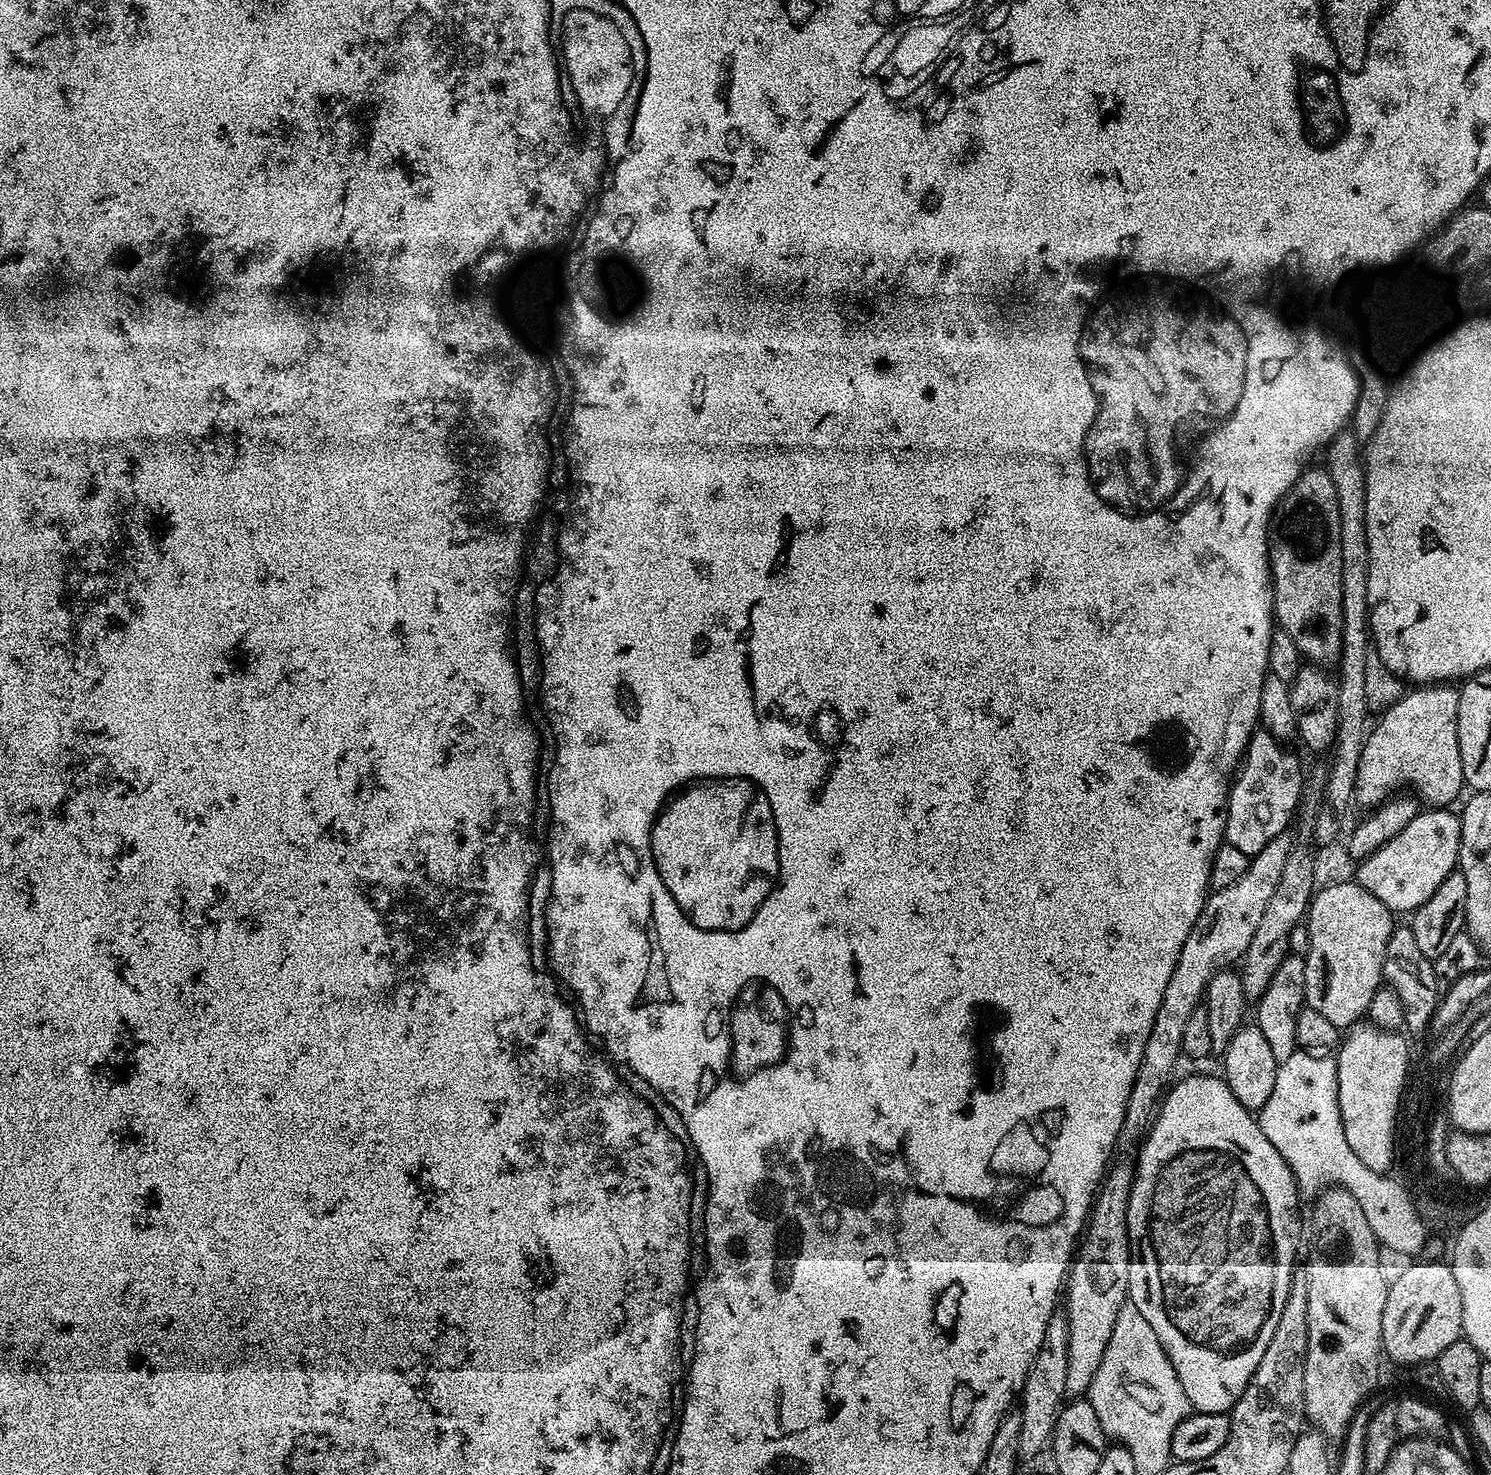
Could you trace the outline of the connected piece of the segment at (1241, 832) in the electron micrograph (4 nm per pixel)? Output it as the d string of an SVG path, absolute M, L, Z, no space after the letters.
M1257 731L1248 741L1242 763L1230 781L1224 813L1226 840L1250 858L1276 835L1289 831L1300 806L1306 776L1302 768L1300 772L1299 758L1284 748L1287 747L1267 732Z

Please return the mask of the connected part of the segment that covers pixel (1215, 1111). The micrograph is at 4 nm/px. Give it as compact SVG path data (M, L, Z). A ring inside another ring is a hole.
M1219 1075L1188 1076L1185 1080L1176 1082L1177 1080L1163 1093L1158 1111L1139 1145L1140 1153L1136 1156L1136 1164L1134 1163L1132 1189L1126 1210L1130 1250L1128 1300L1136 1307L1138 1314L1142 1314L1146 1322L1150 1322L1154 1334L1158 1334L1158 1342L1162 1342L1162 1350L1166 1350L1166 1358L1170 1366L1174 1366L1174 1374L1178 1374L1178 1382L1182 1382L1182 1390L1186 1390L1186 1398L1193 1409L1198 1412L1227 1413L1238 1402L1238 1398L1242 1398L1254 1370L1258 1370L1258 1362L1262 1362L1262 1354L1266 1354L1266 1346L1270 1346L1270 1338L1274 1338L1278 1318L1282 1318L1292 1277L1297 1271L1296 1247L1300 1244L1302 1199L1297 1192L1290 1166L1270 1144L1265 1134L1262 1134L1257 1117L1242 1106L1238 1098L1234 1098L1224 1079Z

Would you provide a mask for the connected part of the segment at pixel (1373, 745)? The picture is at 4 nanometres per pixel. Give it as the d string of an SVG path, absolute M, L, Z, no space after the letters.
M1448 682L1416 686L1408 691L1394 706L1379 713L1380 721L1371 725L1364 739L1354 797L1364 810L1378 807L1401 790L1411 790L1428 806L1452 806L1461 799L1460 791L1465 791L1462 750L1458 750L1459 691Z

